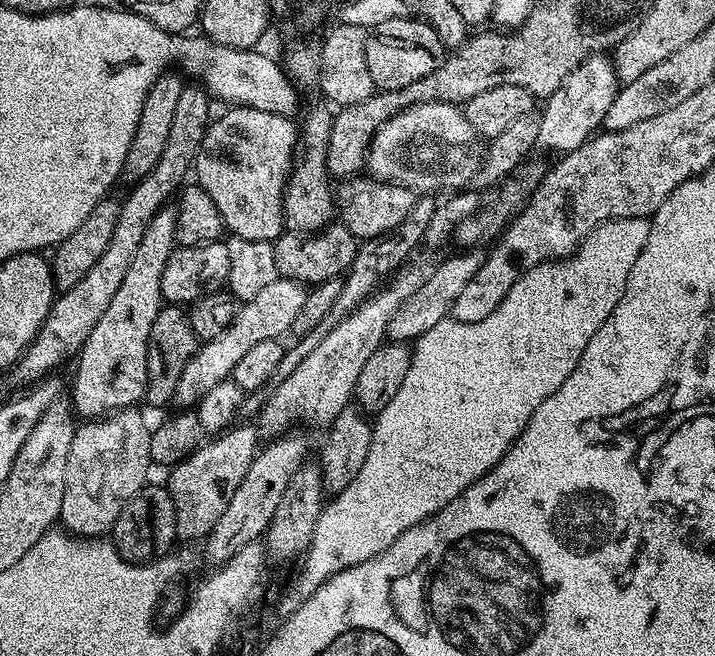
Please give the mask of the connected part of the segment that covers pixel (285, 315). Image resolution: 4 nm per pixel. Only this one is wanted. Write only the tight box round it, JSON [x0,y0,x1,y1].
[175,278,309,406]

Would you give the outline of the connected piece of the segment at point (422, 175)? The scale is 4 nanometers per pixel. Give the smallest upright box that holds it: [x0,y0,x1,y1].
[366,102,485,194]

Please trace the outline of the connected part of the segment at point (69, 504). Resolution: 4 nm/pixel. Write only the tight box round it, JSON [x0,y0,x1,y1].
[59,407,153,538]

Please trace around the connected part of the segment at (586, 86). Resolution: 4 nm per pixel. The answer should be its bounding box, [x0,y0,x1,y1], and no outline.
[539,54,617,154]

